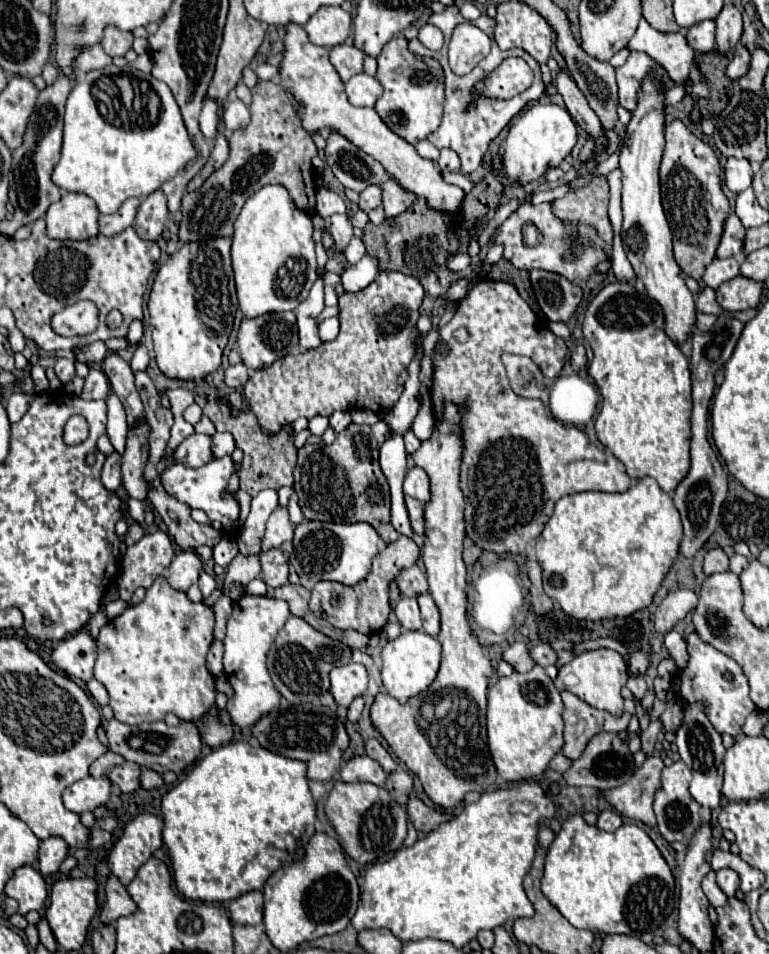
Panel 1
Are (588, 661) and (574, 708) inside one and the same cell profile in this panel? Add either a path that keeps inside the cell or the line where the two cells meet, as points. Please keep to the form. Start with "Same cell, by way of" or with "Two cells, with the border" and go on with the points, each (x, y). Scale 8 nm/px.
Two cells, with the border (560, 691), (568, 690), (570, 693), (578, 696), (583, 702), (589, 704), (589, 706), (609, 712), (615, 718), (621, 718), (625, 712)

